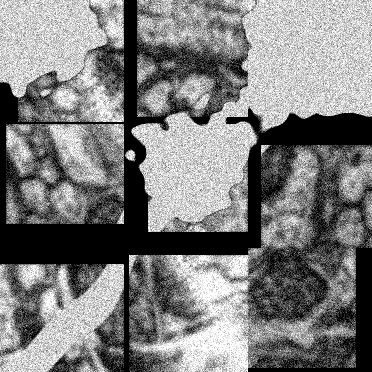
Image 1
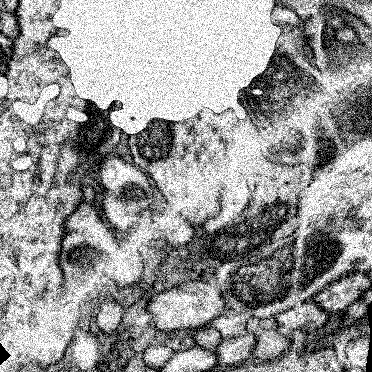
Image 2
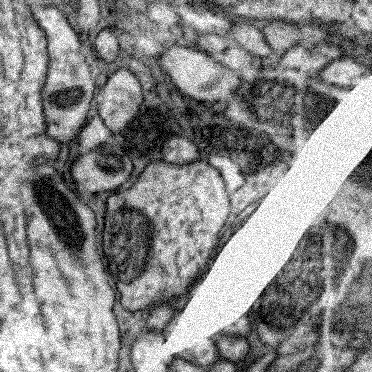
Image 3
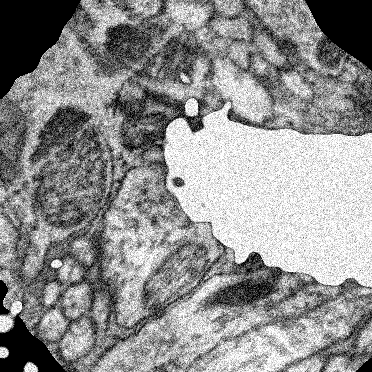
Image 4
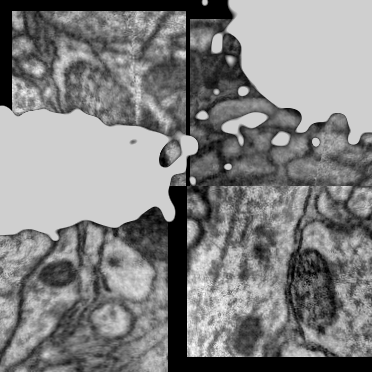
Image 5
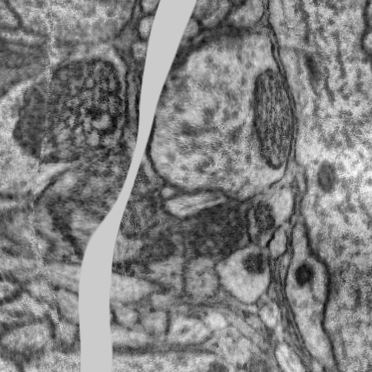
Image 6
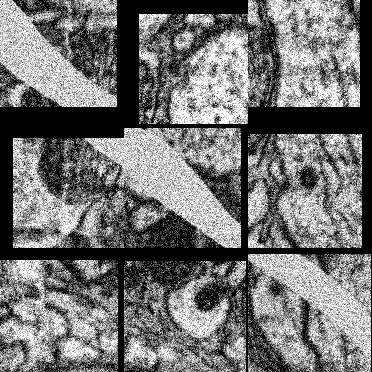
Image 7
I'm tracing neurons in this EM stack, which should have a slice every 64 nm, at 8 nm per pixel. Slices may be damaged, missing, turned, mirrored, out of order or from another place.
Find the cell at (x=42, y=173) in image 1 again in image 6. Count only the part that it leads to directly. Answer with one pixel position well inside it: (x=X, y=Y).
(x=156, y=322)

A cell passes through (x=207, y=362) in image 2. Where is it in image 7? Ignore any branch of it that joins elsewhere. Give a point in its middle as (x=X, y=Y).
(x=71, y=350)

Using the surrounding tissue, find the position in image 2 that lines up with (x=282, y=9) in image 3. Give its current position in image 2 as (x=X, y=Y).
(x=276, y=371)

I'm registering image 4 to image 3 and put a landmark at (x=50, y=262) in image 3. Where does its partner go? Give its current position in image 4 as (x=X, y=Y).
(x=188, y=337)

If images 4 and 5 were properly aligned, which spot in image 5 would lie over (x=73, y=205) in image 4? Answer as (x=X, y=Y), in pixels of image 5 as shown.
(x=80, y=98)

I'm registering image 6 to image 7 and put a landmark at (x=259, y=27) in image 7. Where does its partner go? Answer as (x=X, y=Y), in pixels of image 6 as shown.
(x=275, y=66)

